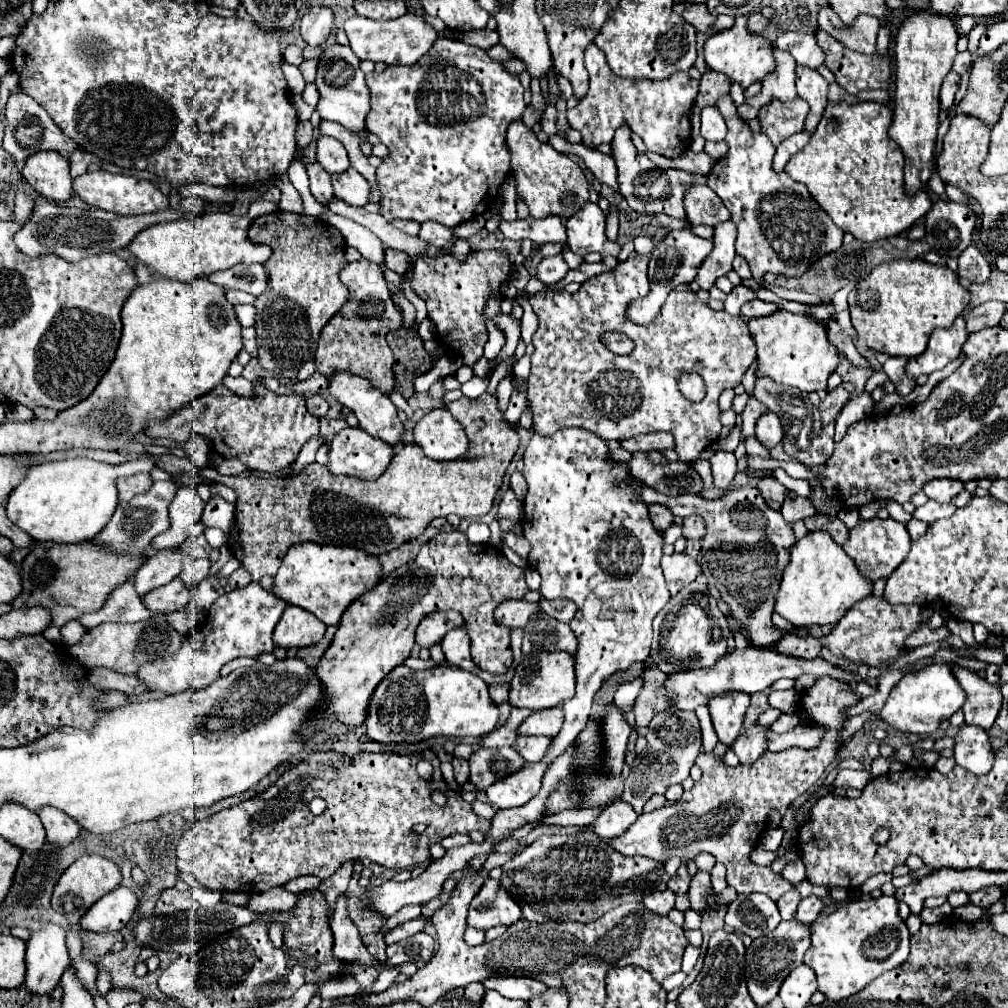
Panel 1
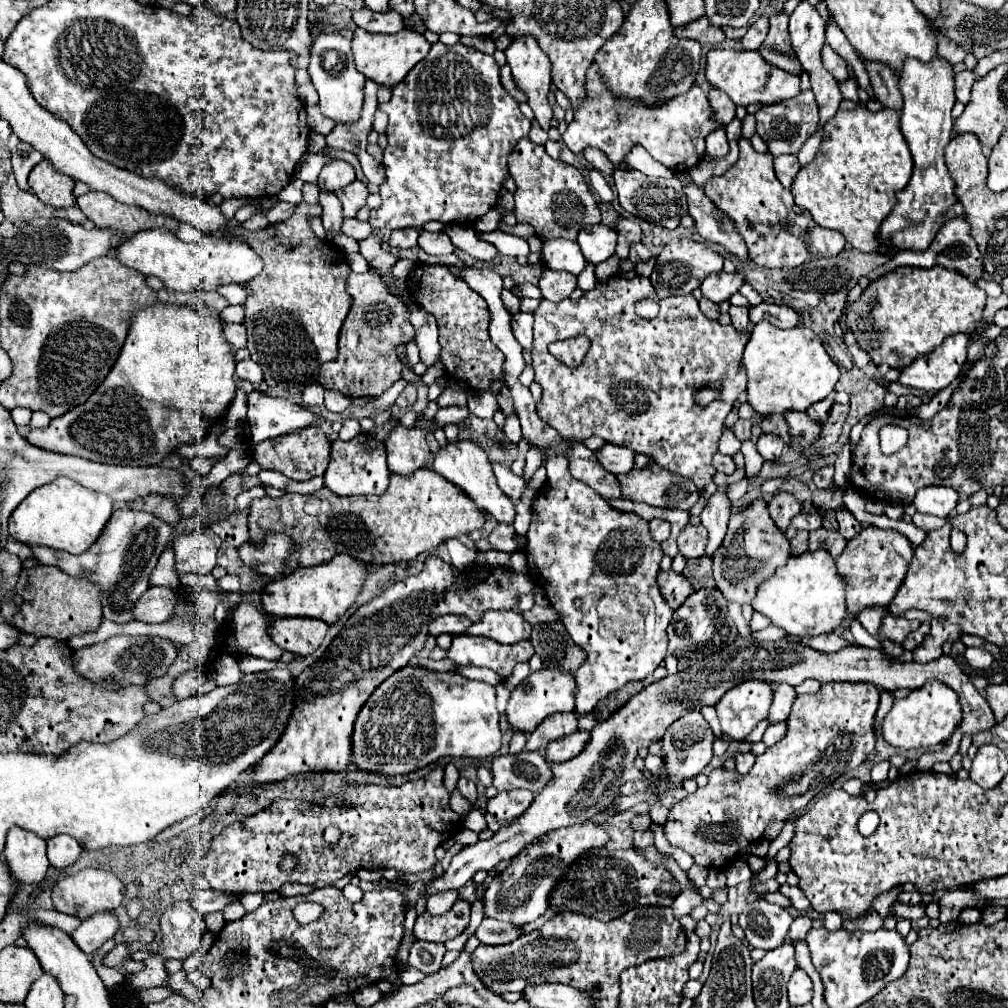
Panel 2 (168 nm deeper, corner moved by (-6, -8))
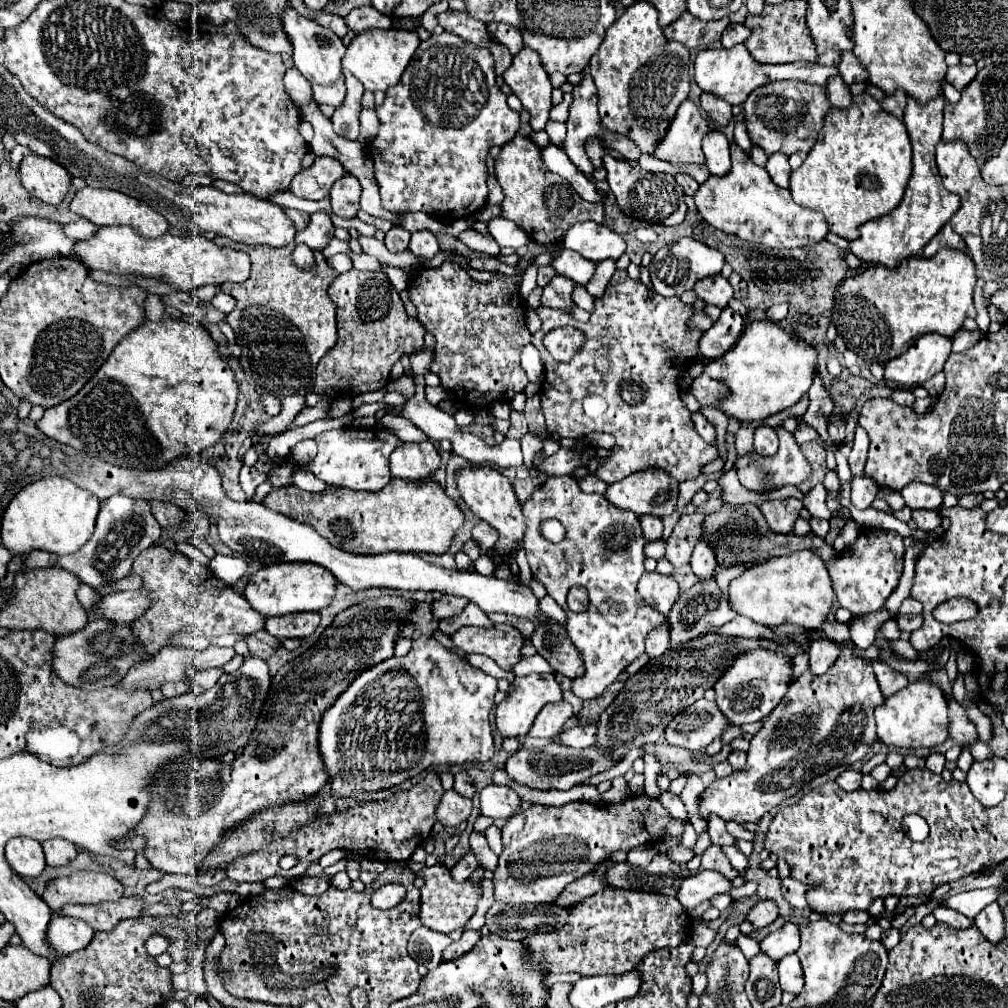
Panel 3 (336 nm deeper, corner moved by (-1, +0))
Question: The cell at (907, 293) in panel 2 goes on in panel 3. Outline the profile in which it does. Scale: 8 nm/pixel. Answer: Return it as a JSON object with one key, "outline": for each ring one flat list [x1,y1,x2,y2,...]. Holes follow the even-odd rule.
{"outline":[[941,249,931,259,923,259,923,257,903,259,895,269,889,269,885,265,869,267,863,273,857,273,841,283,833,303,833,321,847,349,855,351,857,357,863,359,865,363,885,365,887,361,907,351,911,343,921,335,939,333,945,337,953,337,953,333,961,329,967,317,975,317,977,315,973,305,975,283,977,283,977,275,971,255,953,249]]}

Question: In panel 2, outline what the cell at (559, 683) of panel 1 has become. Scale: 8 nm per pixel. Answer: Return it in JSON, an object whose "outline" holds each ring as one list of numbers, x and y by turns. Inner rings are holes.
{"outline":[[560,669,532,671,510,695,506,707,506,719,510,723,510,729,520,733,532,733,548,715,558,711,574,711,574,691,576,691,576,681,572,673]]}

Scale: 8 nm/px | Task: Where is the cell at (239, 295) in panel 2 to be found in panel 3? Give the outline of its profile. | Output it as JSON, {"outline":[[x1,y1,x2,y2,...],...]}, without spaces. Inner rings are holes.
{"outline":[[205,285,205,287,195,289,193,295,195,295,199,301,211,301,211,299,217,295,217,291,219,291,219,287,215,287,215,285]]}

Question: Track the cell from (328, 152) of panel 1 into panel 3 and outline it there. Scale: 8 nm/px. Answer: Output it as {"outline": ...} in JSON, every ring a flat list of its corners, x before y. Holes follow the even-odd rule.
{"outline":[[317,157,315,163,291,181,291,191,303,199,323,199,329,195,331,185,345,175,343,165,333,157]]}

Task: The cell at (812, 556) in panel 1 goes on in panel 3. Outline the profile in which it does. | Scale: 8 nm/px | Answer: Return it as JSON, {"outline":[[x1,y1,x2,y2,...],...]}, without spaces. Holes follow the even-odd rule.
{"outline":[[809,549,783,557,771,557,729,583,729,603,737,613,761,625,793,623,803,629,819,629,833,603,831,577,821,557]]}

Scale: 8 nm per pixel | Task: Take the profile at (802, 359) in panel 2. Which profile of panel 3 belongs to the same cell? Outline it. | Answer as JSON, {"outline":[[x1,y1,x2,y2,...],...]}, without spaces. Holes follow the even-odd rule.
{"outline":[[771,319,753,321,731,351,705,365,705,373,713,379,723,379,731,387,731,397,717,405,719,411,739,421,763,421,795,405,809,391,817,375,817,349]]}

